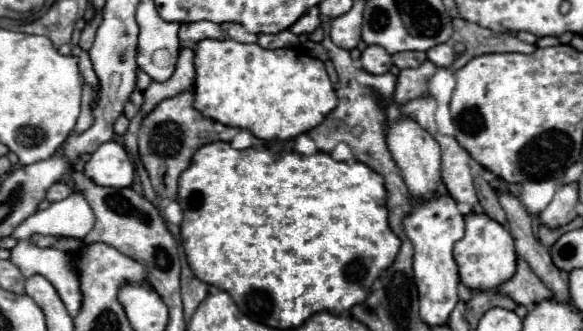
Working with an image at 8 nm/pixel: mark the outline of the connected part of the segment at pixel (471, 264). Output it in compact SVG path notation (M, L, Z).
M482 213L466 215L464 221L466 233L460 241L454 243L454 261L458 265L460 283L472 291L490 291L512 279L512 271L516 271L516 251L510 231Z

